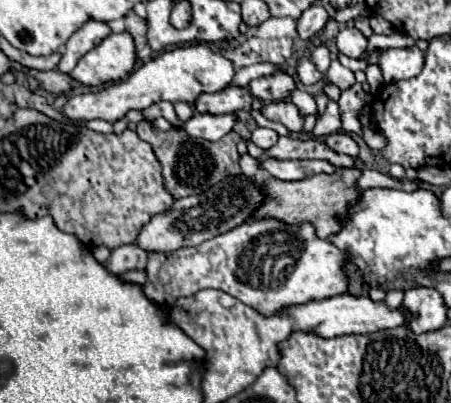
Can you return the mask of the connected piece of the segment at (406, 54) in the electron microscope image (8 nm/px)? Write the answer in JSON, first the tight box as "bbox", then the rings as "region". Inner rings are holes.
{"bbox":[378,48,424,82],"region":[[[388,48],[380,54],[378,66],[382,70],[384,82],[398,82],[404,78],[414,78],[424,66],[424,52],[414,48]]]}

